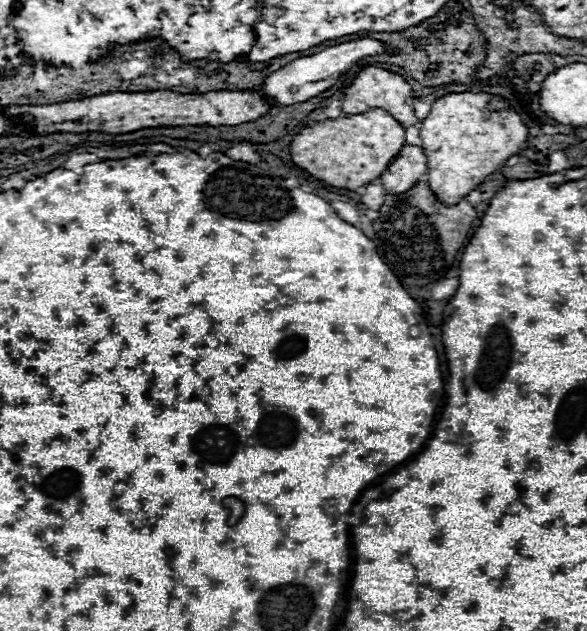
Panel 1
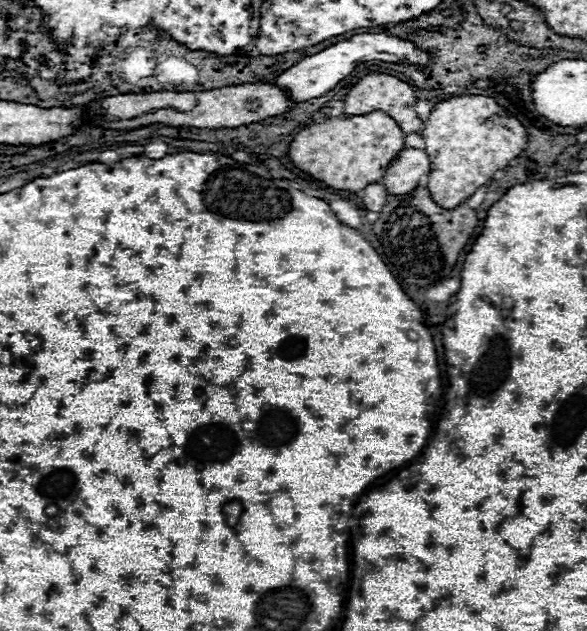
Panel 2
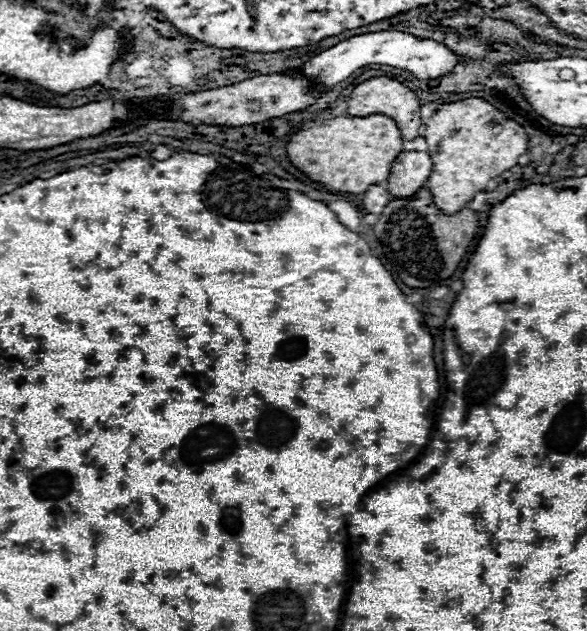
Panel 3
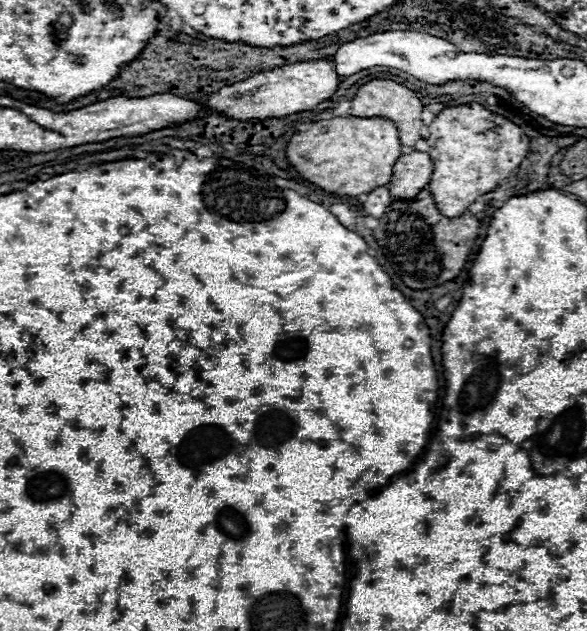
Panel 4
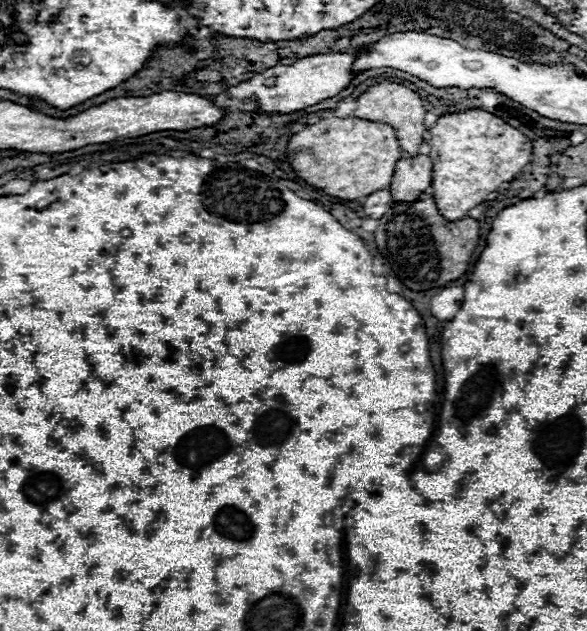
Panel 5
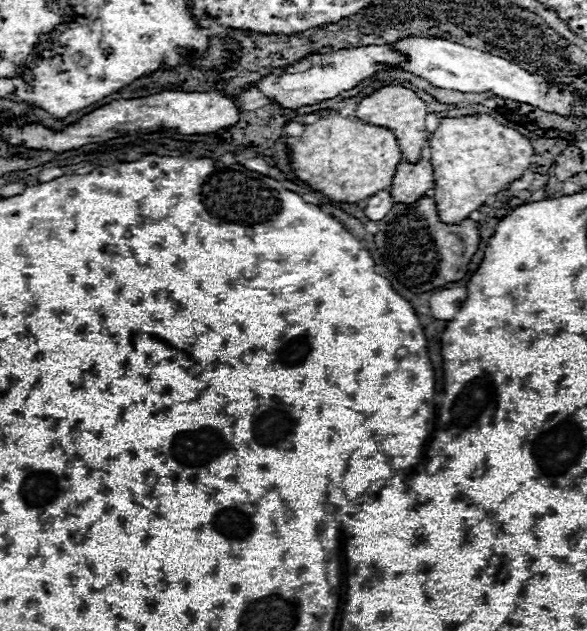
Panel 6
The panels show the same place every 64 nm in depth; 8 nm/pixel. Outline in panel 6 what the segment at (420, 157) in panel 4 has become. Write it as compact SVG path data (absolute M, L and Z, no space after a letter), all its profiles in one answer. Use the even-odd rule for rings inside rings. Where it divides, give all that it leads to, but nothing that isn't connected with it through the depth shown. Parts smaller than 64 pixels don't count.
M420 158L416 164L400 162L396 168L396 174L390 184L390 194L394 202L416 202L422 198L430 188L434 188L434 176L432 176L432 164L426 158Z

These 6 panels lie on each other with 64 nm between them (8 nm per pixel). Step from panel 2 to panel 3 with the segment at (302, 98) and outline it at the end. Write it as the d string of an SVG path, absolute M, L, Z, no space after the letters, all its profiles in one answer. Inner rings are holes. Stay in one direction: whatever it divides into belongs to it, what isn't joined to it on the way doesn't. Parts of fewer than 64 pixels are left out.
M370 32L370 34L360 34L350 40L344 40L328 50L324 50L322 54L310 58L308 62L304 62L300 66L300 70L302 70L300 74L306 76L312 84L318 84L318 88L330 90L338 82L346 80L354 70L358 70L366 64L396 66L396 68L412 72L414 76L418 76L422 80L428 80L428 78L436 78L436 76L450 72L450 68L456 62L458 62L458 58L448 48L444 48L442 44L438 44L434 40L418 40L406 32Z

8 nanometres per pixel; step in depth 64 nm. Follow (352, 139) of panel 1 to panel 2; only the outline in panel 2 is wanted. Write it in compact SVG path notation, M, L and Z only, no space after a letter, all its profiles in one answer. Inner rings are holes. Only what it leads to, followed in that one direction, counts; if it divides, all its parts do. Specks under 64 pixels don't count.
M374 110L364 116L340 116L328 118L322 124L300 130L290 142L290 160L316 180L326 182L338 190L358 192L370 182L384 178L386 166L404 148L404 132L394 118L382 110Z

